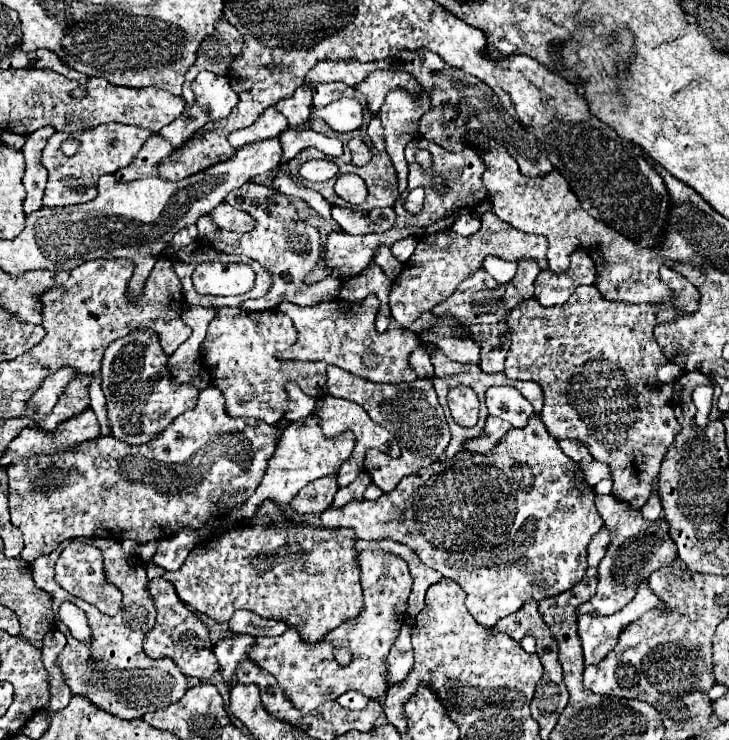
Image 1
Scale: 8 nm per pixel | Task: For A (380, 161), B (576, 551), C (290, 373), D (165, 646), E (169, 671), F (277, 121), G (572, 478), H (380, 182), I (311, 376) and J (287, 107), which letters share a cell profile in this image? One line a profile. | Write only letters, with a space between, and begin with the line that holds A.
A H
B G
C I
D
E
F
J

